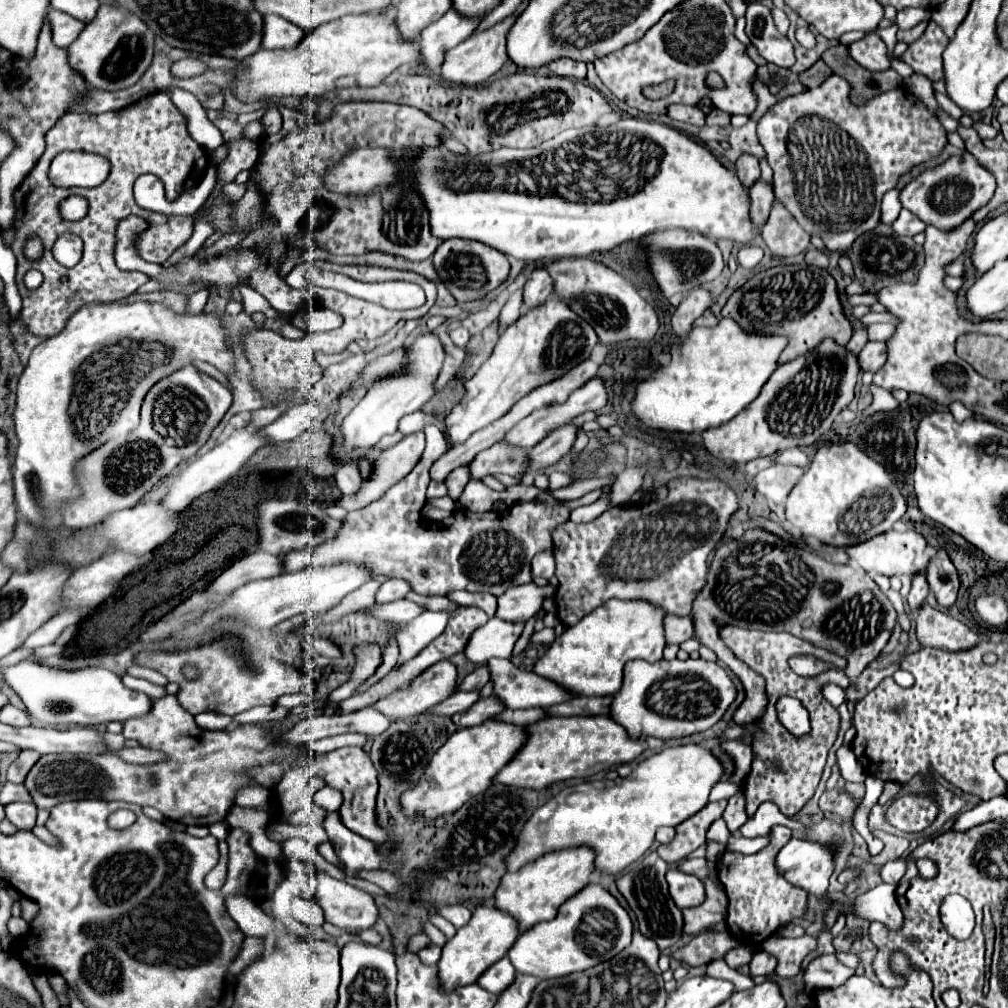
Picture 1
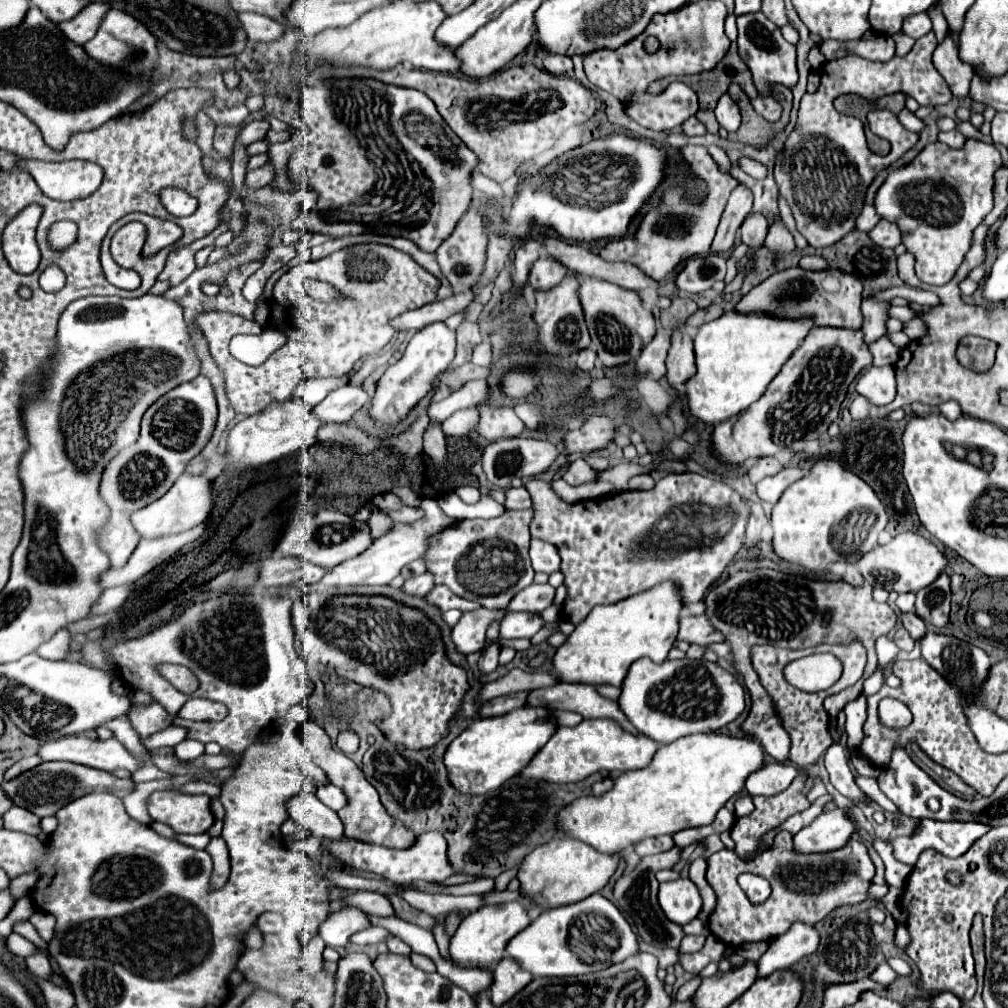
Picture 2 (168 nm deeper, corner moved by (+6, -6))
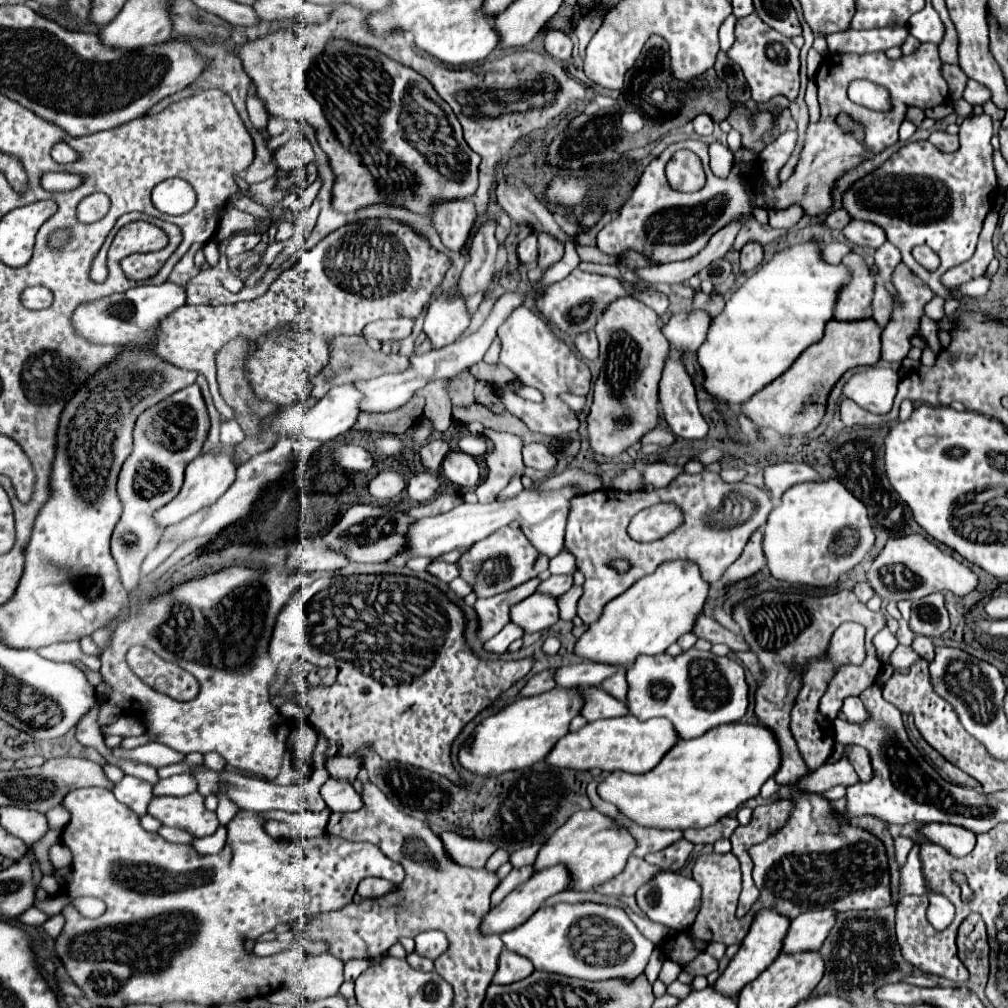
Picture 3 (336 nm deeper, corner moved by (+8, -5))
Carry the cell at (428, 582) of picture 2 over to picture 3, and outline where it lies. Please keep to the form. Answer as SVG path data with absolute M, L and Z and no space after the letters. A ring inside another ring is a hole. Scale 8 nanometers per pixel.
M430 563L426 567L426 571L444 583L450 583L452 579L458 577L458 565L456 563Z

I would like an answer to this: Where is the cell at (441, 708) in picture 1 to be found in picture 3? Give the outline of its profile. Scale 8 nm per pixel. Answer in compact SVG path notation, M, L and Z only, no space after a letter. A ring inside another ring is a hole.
M582 661L578 665L560 667L554 671L554 681L560 689L568 687L586 687L586 685L600 685L606 677L614 675L618 669L612 665L602 663L588 663Z

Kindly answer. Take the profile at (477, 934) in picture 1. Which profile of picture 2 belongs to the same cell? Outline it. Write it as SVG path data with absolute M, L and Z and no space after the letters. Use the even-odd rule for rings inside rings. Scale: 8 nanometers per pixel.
M500 902L484 906L478 912L472 912L462 920L456 934L450 942L450 954L452 962L462 968L484 968L494 966L504 956L504 948L520 930L524 930L532 922L532 914L522 902Z

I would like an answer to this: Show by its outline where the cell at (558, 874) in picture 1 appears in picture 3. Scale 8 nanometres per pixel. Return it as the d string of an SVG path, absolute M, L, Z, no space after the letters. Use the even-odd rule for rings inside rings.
M594 809L578 811L542 845L534 861L534 873L554 865L564 865L570 873L572 891L592 891L594 887L610 881L624 869L626 859L630 857L634 847L636 841L630 837L630 833L622 827L616 827L616 823L606 815Z

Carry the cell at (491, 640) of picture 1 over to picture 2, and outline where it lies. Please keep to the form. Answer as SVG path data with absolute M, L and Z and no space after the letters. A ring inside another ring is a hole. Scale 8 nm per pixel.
M510 612L500 624L500 634L502 638L532 638L538 630L544 628L544 624L546 622L540 614Z

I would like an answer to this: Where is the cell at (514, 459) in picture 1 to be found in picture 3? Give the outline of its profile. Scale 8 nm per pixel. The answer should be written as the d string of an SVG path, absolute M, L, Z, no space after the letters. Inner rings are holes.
M528 443L522 449L522 457L524 457L526 467L540 469L540 471L550 471L558 463L554 453L550 453L550 449L546 445L542 445L542 443Z

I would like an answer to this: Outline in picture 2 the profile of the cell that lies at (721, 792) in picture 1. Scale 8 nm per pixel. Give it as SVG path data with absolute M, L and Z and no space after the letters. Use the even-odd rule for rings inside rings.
M742 794L738 800L736 800L736 816L748 816L750 812L754 810L754 804L752 804L752 798L748 794Z

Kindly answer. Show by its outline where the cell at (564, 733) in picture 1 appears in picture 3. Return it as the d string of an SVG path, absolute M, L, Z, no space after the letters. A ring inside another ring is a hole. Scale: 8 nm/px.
M634 715L618 717L618 719L598 719L584 725L576 733L564 735L552 751L546 755L546 763L550 767L574 769L574 771L626 771L626 773L646 773L654 769L666 751L678 741L672 723L668 719L648 719L638 721Z

